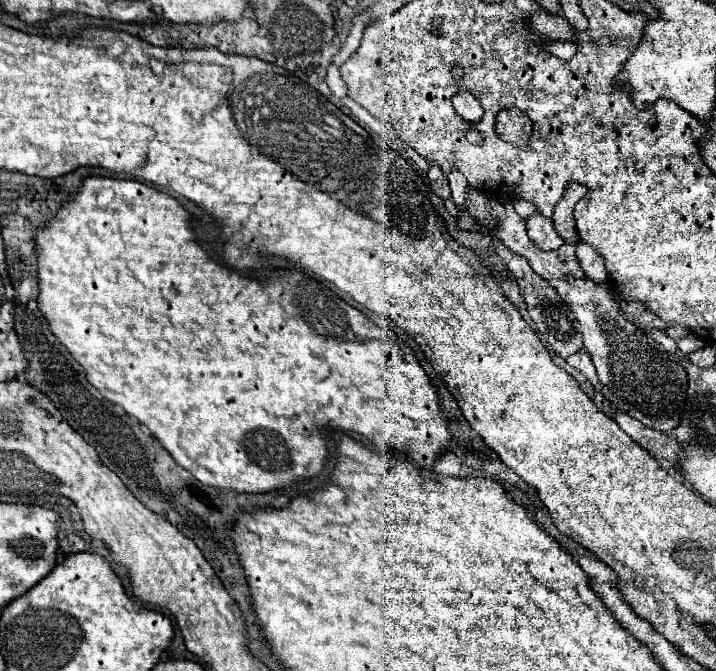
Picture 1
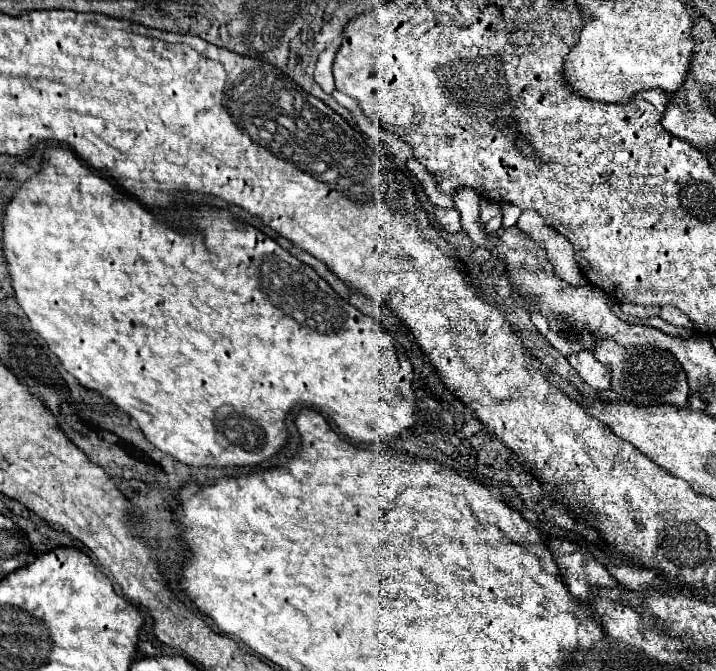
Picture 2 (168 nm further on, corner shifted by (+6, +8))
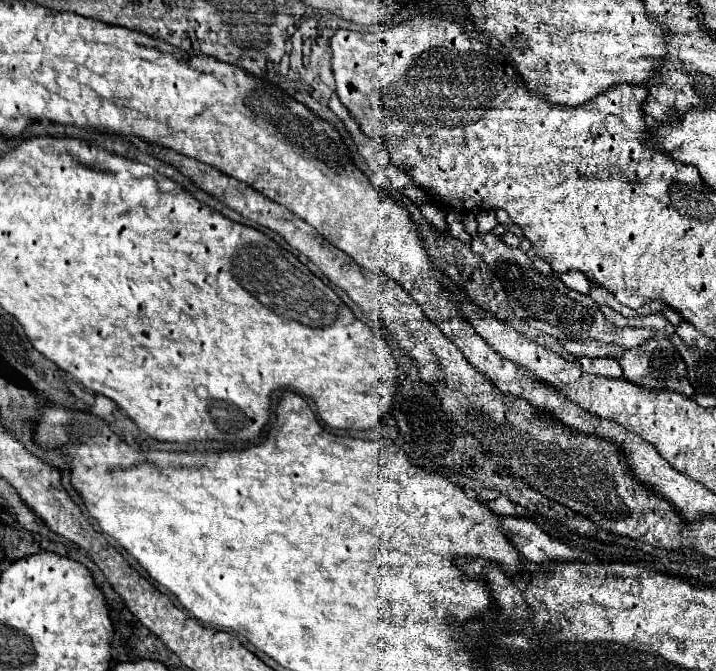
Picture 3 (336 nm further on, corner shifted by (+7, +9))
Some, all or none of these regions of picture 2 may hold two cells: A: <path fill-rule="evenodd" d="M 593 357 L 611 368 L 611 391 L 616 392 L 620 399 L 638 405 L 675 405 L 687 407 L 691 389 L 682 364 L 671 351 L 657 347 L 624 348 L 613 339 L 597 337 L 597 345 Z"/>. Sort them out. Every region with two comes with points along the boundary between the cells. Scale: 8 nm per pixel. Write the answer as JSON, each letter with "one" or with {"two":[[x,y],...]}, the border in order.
{"A":"one"}

